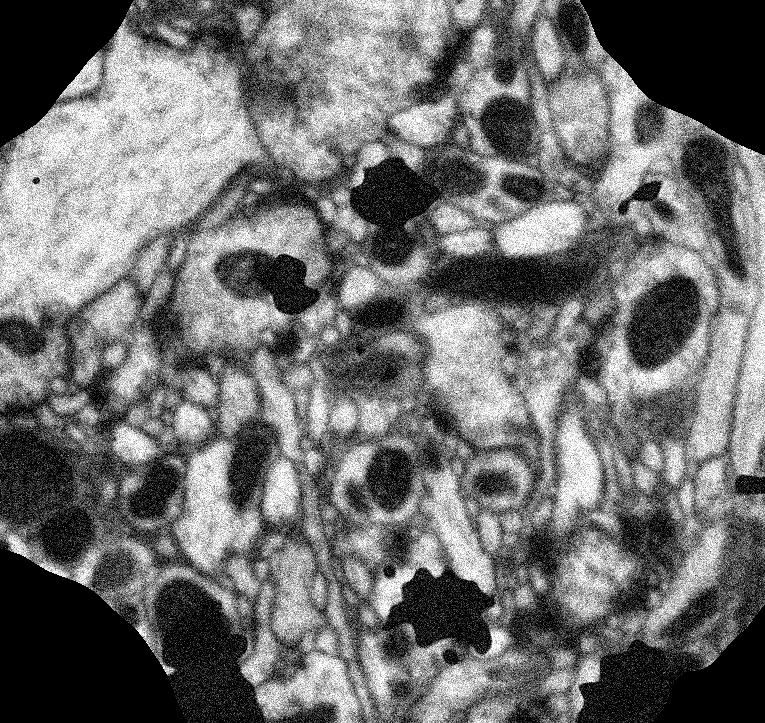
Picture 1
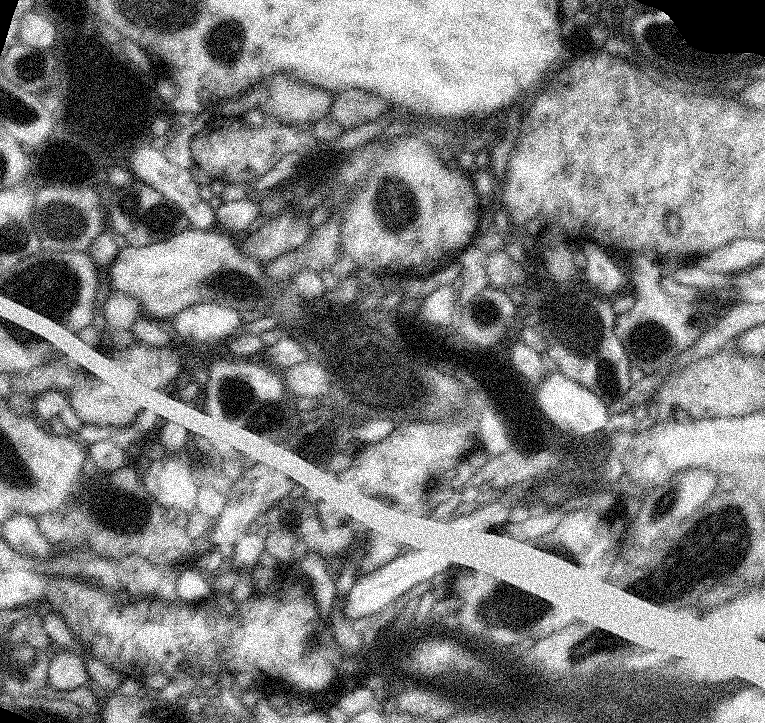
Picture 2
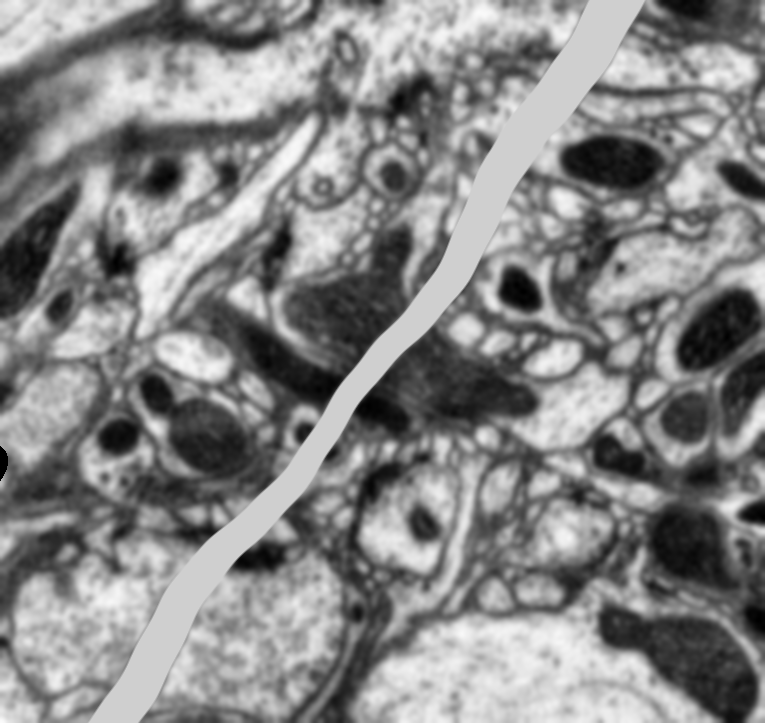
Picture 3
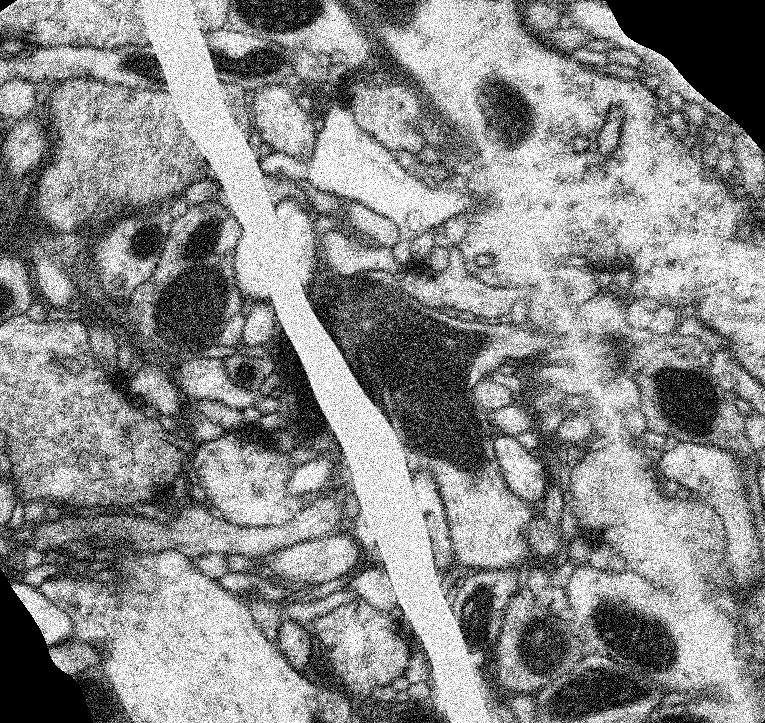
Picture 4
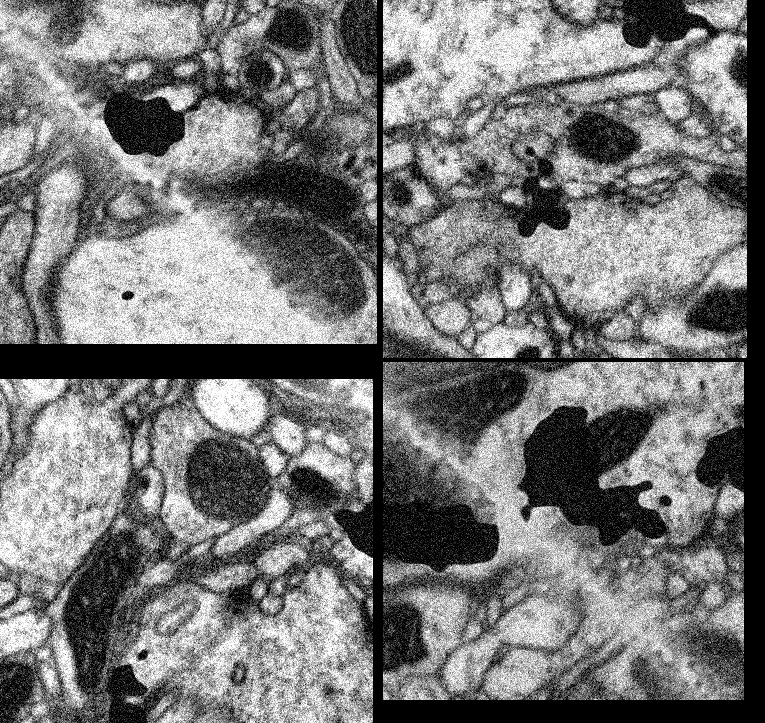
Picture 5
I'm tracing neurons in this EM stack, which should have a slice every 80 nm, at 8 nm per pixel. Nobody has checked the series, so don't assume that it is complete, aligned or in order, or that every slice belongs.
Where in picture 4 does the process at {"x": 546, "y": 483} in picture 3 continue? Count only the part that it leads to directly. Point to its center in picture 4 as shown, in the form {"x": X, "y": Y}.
{"x": 378, "y": 589}

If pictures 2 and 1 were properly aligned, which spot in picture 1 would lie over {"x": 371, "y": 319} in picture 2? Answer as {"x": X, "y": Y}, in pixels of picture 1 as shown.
{"x": 339, "y": 341}

